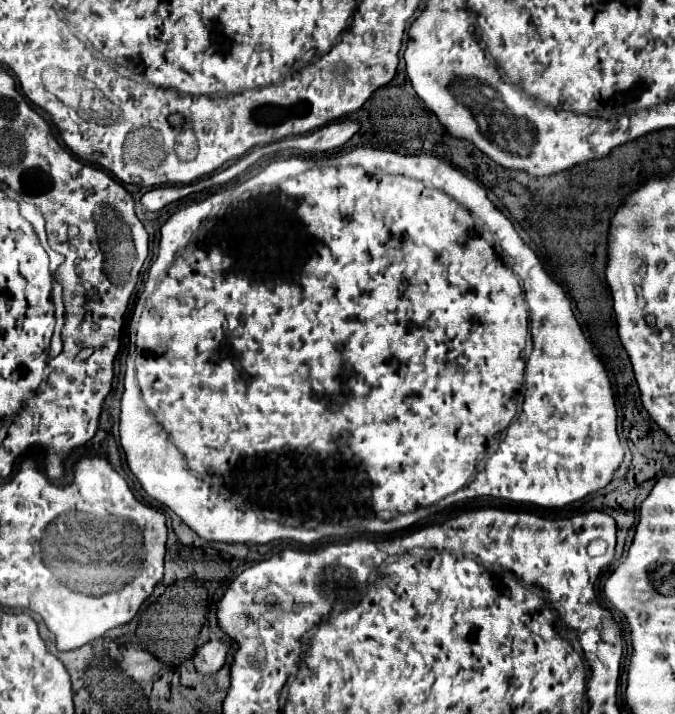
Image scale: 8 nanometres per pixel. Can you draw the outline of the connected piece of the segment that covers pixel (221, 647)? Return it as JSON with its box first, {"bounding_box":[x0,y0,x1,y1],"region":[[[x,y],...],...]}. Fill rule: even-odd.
{"bounding_box":[194,640,228,676],"region":[[[210,640],[206,642],[194,656],[194,668],[204,674],[204,676],[210,676],[210,674],[216,674],[224,660],[226,660],[226,652],[228,652],[228,642],[222,642],[222,640]]]}

